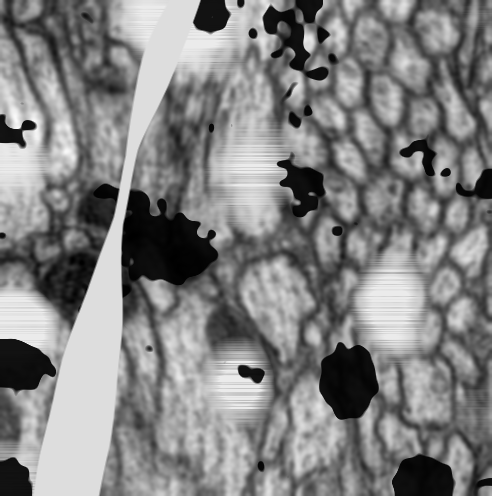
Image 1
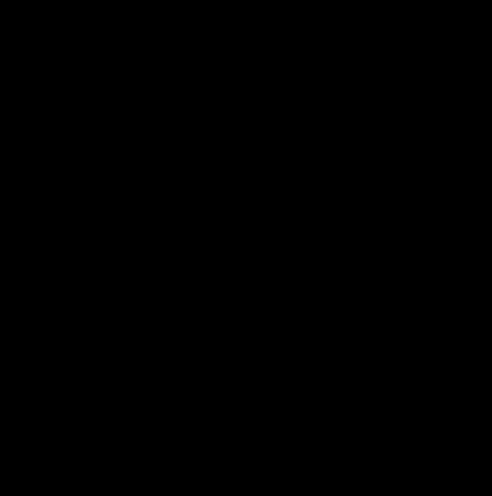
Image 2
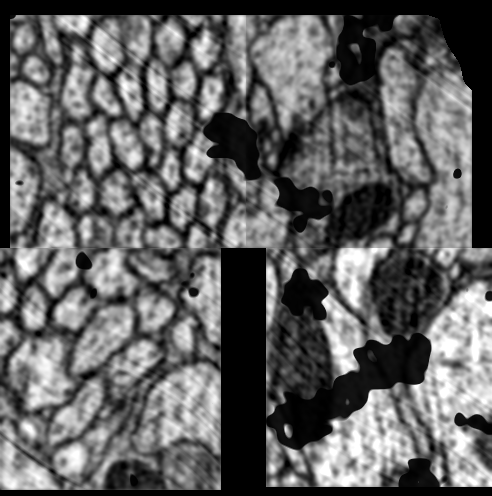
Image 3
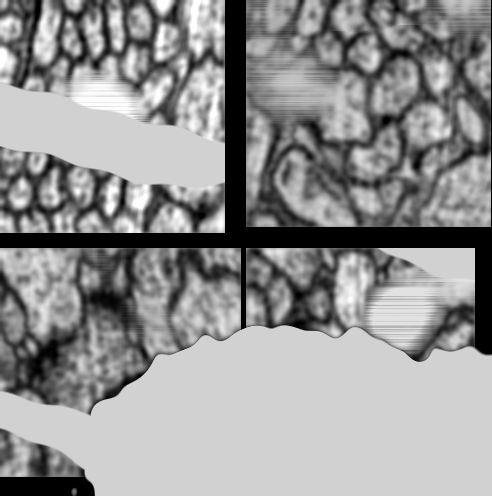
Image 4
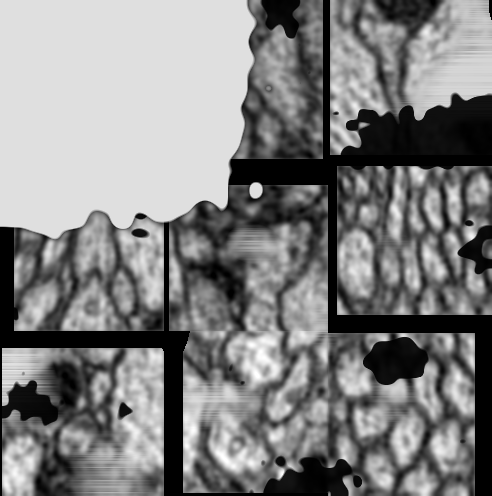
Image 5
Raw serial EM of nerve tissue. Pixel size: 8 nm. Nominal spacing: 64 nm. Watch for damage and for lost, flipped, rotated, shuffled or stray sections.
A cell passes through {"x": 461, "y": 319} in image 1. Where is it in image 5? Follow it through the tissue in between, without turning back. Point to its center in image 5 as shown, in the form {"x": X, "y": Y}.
{"x": 347, "y": 448}

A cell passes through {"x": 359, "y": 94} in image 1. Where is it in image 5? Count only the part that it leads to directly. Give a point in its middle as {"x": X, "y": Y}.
{"x": 453, "y": 184}

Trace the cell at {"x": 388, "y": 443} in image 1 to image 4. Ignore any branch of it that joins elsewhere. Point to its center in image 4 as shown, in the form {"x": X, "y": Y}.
{"x": 369, "y": 164}

